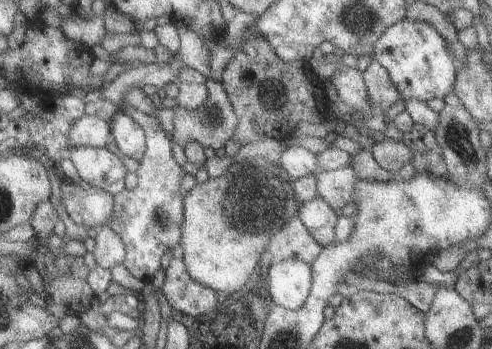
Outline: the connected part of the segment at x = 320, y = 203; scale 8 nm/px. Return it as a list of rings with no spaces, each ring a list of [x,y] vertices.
[[[319,196],[300,203],[296,217],[320,247],[332,243],[336,213]]]

